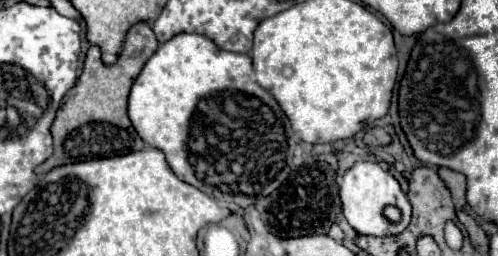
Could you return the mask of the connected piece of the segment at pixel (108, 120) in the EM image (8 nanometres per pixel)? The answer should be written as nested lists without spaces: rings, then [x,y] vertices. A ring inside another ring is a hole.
[[[138,22],[130,28],[124,50],[116,64],[106,66],[100,60],[100,48],[90,46],[84,62],[84,72],[78,78],[76,86],[66,94],[64,104],[60,106],[56,120],[52,124],[54,136],[54,154],[36,168],[36,174],[46,174],[48,170],[72,162],[92,160],[92,158],[108,158],[122,156],[128,152],[142,150],[146,144],[136,134],[130,118],[128,118],[128,94],[132,82],[144,68],[146,60],[156,52],[158,40],[152,28],[146,22]]]

